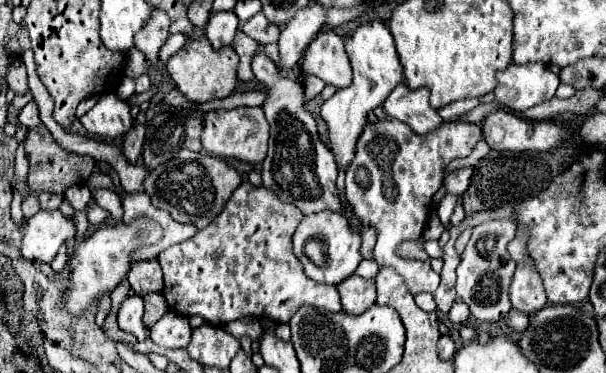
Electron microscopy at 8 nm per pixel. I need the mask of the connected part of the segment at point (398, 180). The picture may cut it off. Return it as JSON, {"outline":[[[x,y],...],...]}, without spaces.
{"outline":[[[382,120],[378,124],[366,124],[366,130],[362,132],[358,144],[356,144],[356,156],[350,164],[350,176],[346,176],[346,200],[350,206],[354,206],[354,214],[368,222],[378,230],[378,242],[374,248],[374,260],[378,268],[392,268],[396,274],[402,276],[404,284],[408,286],[410,294],[434,294],[440,284],[440,274],[436,274],[430,268],[430,262],[420,260],[402,260],[396,254],[396,246],[408,240],[418,240],[422,236],[422,228],[426,226],[426,218],[432,206],[432,196],[440,190],[444,180],[446,166],[456,158],[466,158],[474,150],[478,138],[480,138],[480,126],[472,122],[448,122],[442,124],[438,130],[416,136],[406,124],[400,124],[398,120]]]}

